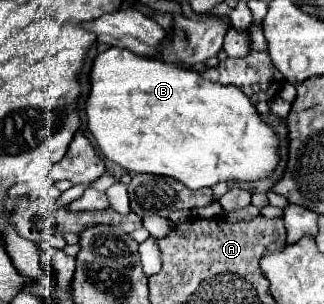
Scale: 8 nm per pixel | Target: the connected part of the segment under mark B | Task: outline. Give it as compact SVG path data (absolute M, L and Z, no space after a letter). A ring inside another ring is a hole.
M111 47L97 55L91 69L87 119L89 131L107 159L119 163L133 175L151 173L173 177L193 191L213 187L219 181L259 181L269 177L279 165L279 137L261 119L241 89L207 81L195 71L185 71L159 59L139 57L127 49Z

